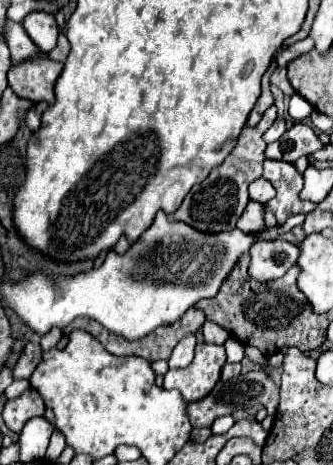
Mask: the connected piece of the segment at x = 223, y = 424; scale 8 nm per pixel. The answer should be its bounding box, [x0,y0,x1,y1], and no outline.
[211,416,235,434]

